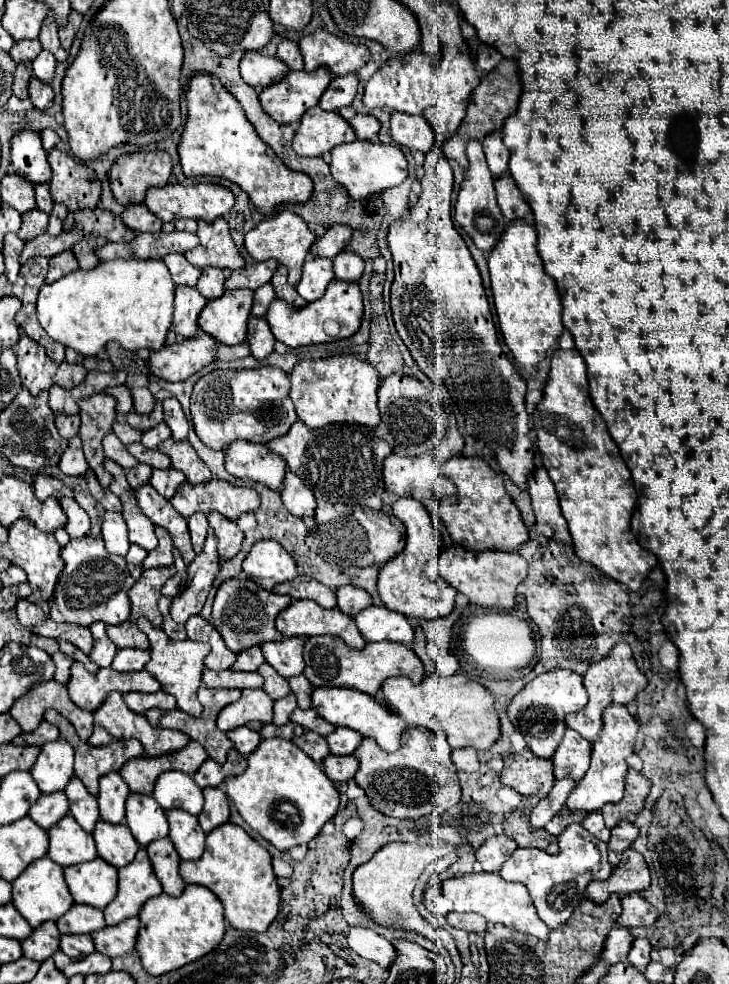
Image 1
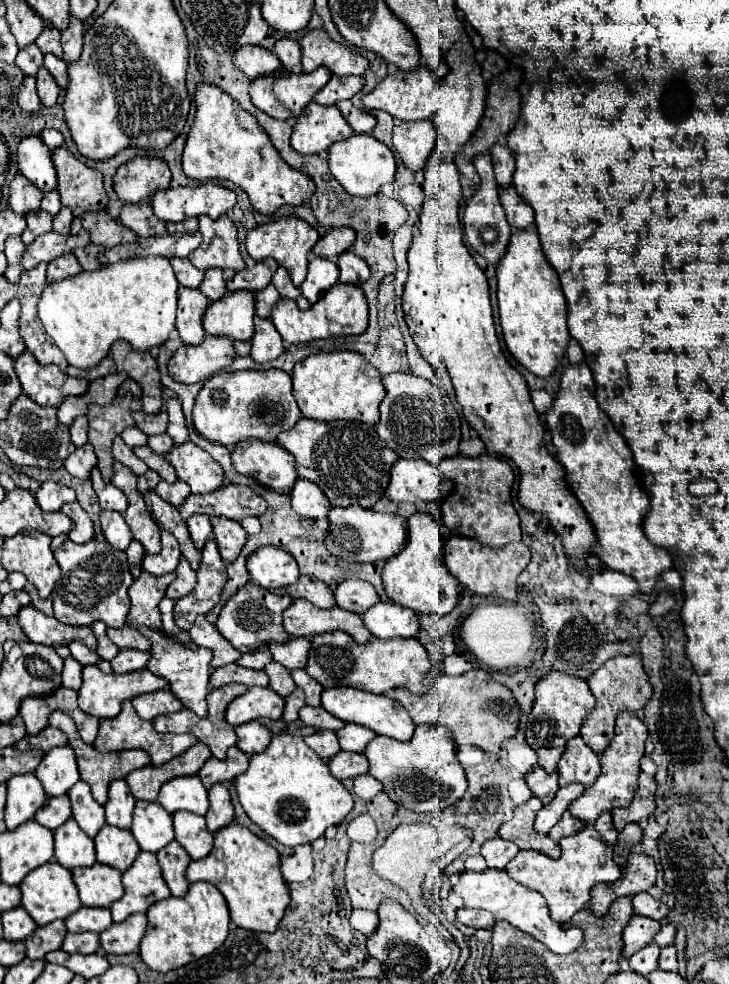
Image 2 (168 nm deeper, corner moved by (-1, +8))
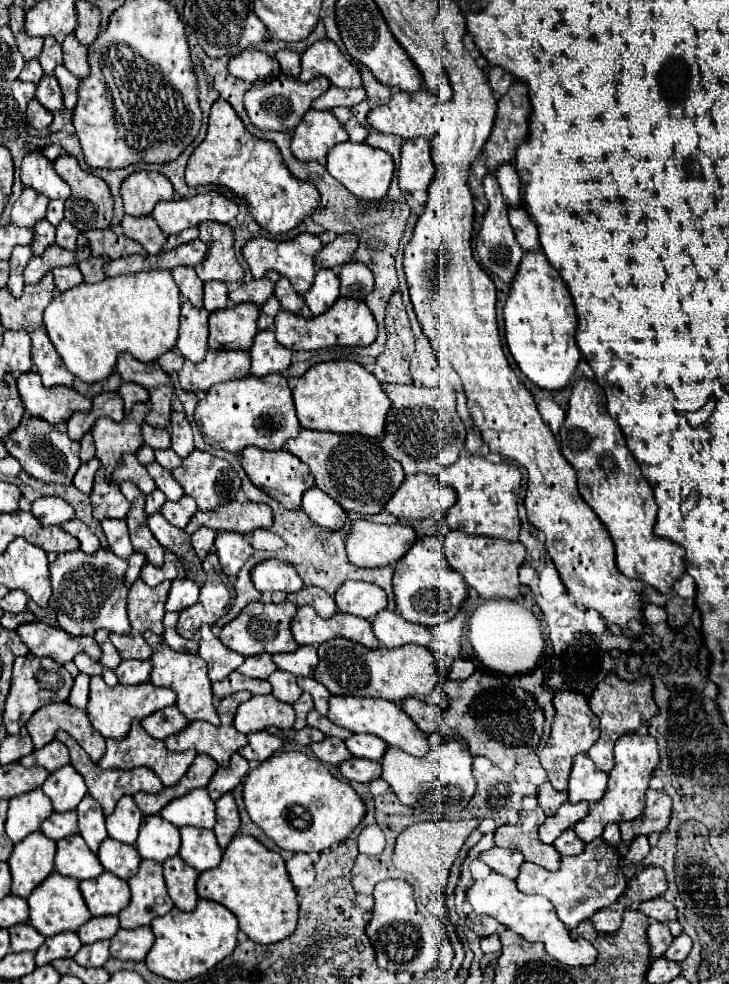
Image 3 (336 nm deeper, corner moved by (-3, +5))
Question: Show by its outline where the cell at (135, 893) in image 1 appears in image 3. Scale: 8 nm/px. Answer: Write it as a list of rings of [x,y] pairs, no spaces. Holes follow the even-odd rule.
[[[143,860],[139,872],[129,880],[129,888],[131,904],[119,914],[121,928],[133,930],[139,926],[149,926],[153,918],[163,916],[173,908],[159,862]]]

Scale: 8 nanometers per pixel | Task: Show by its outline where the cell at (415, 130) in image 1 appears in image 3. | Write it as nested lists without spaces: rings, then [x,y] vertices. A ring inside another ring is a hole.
[[[427,138],[407,140],[401,148],[401,164],[399,164],[399,188],[403,192],[427,190],[433,180],[433,160],[431,160],[431,144]]]

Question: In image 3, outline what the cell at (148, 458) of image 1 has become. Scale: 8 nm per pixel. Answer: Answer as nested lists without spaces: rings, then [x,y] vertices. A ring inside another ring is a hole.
[[[155,462],[149,464],[147,470],[149,470],[151,478],[155,480],[157,488],[167,496],[167,500],[171,500],[171,502],[179,502],[179,500],[181,500],[181,496],[183,496],[183,488],[177,484],[177,480],[173,478],[171,472],[167,472],[165,468],[161,468],[161,466],[155,464]]]

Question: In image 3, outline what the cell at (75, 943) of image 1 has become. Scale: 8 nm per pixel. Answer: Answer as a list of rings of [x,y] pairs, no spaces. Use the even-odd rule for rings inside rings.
[[[101,940],[95,944],[81,946],[81,950],[75,954],[77,964],[85,968],[99,968],[109,960],[109,940]]]

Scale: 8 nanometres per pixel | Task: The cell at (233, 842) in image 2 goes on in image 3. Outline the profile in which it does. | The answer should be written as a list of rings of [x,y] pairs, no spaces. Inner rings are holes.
[[[237,834],[231,840],[223,852],[221,864],[199,876],[197,894],[199,898],[213,900],[229,908],[237,916],[241,930],[257,944],[275,944],[295,932],[299,904],[295,886],[285,870],[285,860],[251,836]]]

